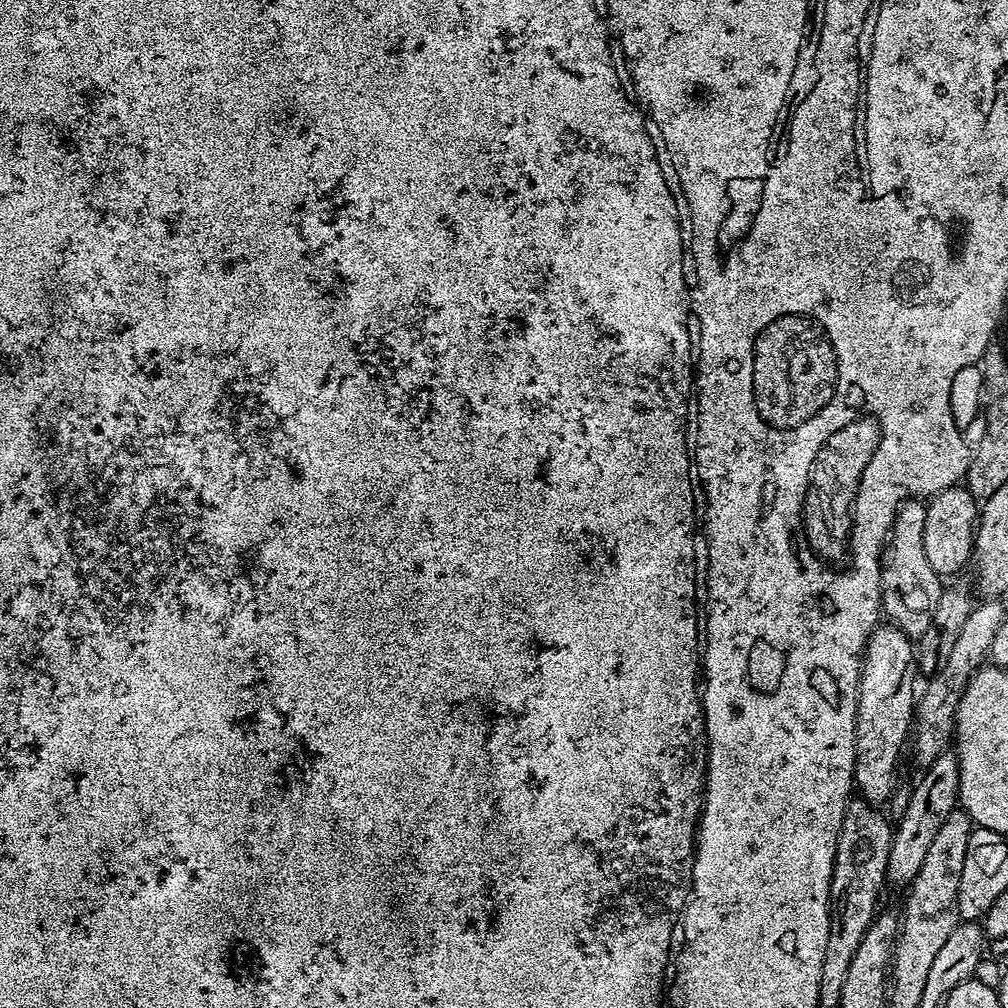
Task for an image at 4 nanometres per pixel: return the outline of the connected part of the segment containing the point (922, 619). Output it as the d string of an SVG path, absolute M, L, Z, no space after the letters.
M909 498L896 509L896 516L892 519L892 531L888 533L887 541L882 549L882 563L880 566L880 587L882 593L882 612L888 615L893 625L912 642L919 640L930 626L934 618L934 610L938 610L942 578L930 566L926 559L926 546L922 542L922 534L926 530L926 504L923 499Z

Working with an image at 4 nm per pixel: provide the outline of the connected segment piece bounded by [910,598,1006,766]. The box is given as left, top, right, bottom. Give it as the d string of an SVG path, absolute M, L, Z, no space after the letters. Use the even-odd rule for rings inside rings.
M988 598L980 604L973 607L970 618L962 626L958 634L958 642L954 642L954 650L946 658L946 662L932 676L927 677L924 692L919 693L912 727L910 729L910 752L912 756L920 763L920 766L927 766L938 758L940 753L945 751L944 736L940 733L940 728L951 729L954 724L956 707L960 701L960 696L968 684L968 678L972 675L974 669L981 663L980 660L989 655L991 644L994 642L994 634L997 633L998 626L1001 626L1006 611L999 599Z

